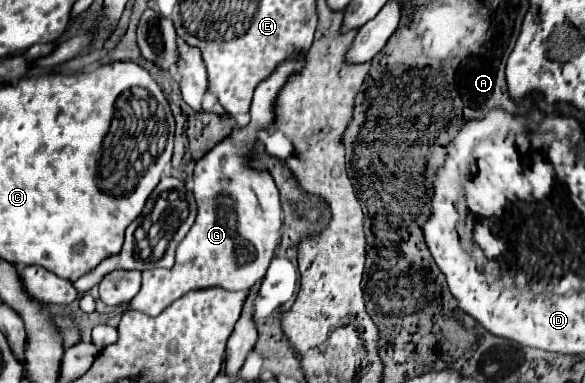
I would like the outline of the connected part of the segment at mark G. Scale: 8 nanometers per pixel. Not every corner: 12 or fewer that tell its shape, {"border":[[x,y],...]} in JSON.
{"border":[[282,85],[194,169],[198,217],[172,269],[142,271],[128,309],[160,315],[194,289],[250,289],[280,241],[278,187],[258,169]]}

